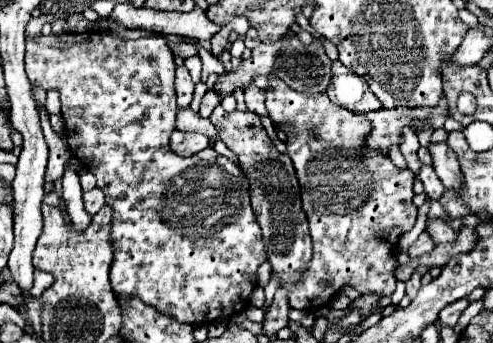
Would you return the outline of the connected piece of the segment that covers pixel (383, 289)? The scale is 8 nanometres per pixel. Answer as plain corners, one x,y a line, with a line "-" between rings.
273,73
267,79
269,89
265,89
265,107
271,121
287,135
287,153
297,171
303,191
303,211
307,213
313,237
313,259
303,281
289,295
291,307
311,312
327,305
343,285
353,285
361,293
373,291
381,297
391,297
397,281
393,253
399,237
409,231
417,219
417,207
413,205
413,181
417,175
409,167
399,169
387,155
371,153
371,149
367,149
371,121
367,121
365,115
333,105
325,93
295,91

